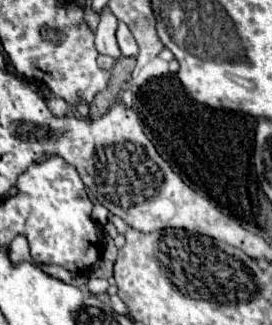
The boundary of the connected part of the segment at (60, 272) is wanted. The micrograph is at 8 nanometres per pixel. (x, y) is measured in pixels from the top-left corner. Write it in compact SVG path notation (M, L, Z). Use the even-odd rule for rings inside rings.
M42 267L42 271L50 277L56 277L60 281L64 281L64 283L70 283L70 279L72 279L70 275L74 275L74 273L68 273L64 267Z

